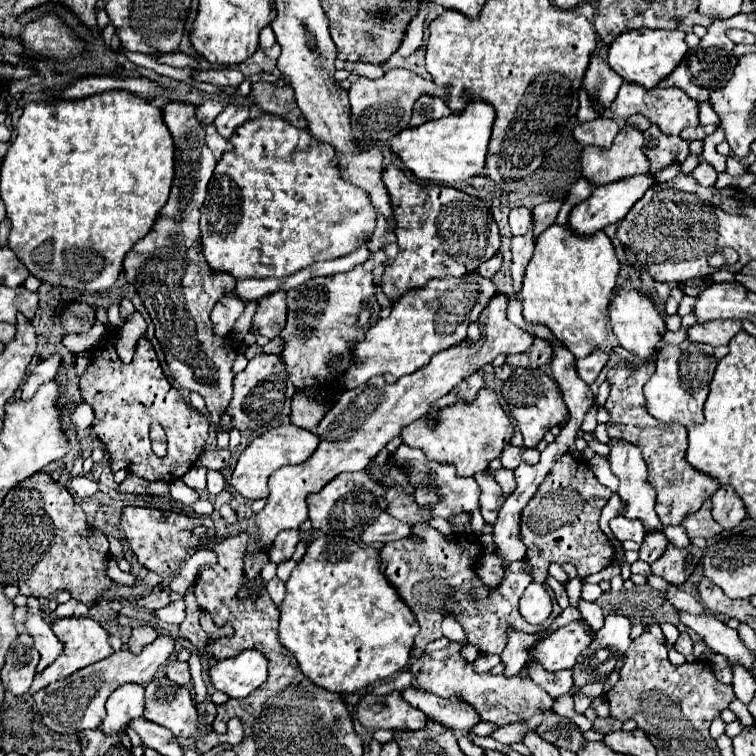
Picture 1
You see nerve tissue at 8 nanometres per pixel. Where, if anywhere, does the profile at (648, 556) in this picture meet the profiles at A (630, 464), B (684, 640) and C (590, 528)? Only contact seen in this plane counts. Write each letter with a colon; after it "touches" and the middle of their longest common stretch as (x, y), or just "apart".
A: touches (654, 530)
B: apart
C: apart

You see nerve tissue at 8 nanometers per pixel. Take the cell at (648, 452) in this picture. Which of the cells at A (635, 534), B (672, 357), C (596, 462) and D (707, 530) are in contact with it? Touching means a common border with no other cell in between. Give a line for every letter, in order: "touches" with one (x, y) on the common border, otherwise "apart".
A: apart
B: touches (647, 408)
C: apart
D: touches (694, 511)

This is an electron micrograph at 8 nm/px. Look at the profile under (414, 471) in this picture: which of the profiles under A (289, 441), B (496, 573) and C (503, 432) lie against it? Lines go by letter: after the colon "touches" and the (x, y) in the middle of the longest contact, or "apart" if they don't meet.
A: apart
B: apart
C: touches (436, 461)

